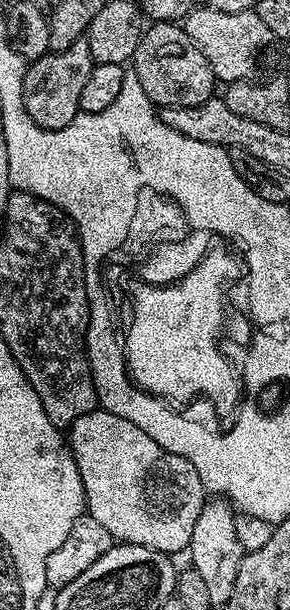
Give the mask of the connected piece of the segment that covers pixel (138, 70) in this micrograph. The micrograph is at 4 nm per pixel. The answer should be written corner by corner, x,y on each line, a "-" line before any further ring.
155,22
144,31
133,57
133,75
151,103
160,109
197,106
212,99
217,81
205,54
193,46
189,34
175,22

